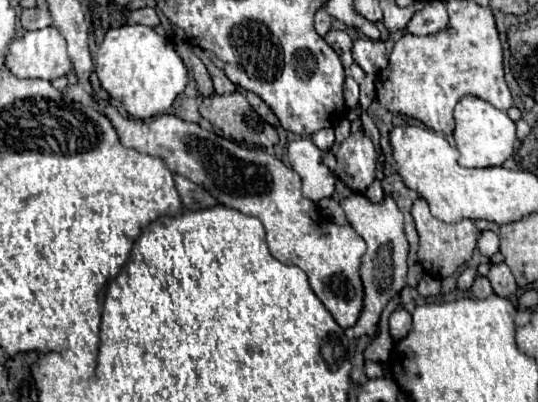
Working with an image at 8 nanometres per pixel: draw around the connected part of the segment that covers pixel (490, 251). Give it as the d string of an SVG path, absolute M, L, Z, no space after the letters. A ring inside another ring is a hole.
M482 231L478 237L478 249L484 257L492 257L498 251L498 237L492 231Z

